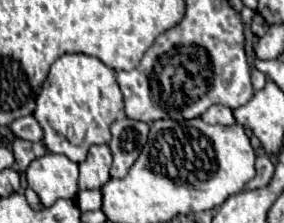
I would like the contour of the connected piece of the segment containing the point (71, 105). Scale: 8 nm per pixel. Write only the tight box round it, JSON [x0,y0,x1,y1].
[34,53,124,163]

